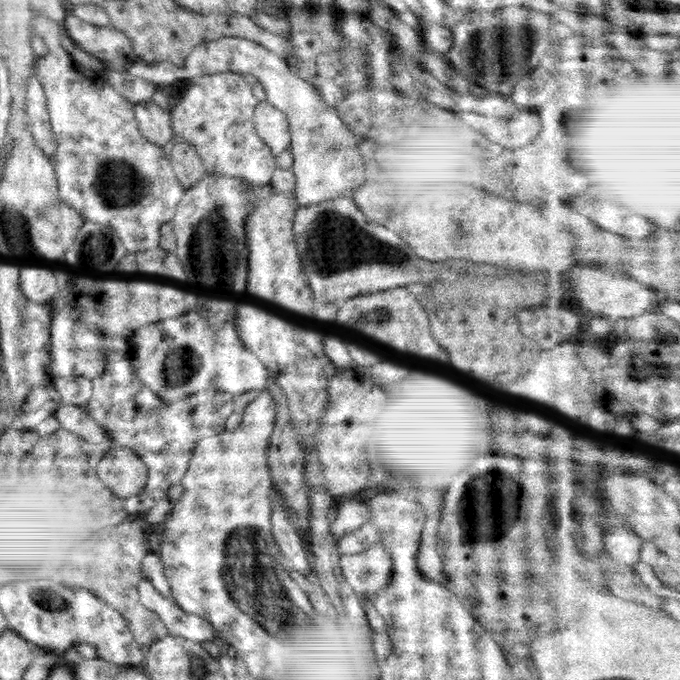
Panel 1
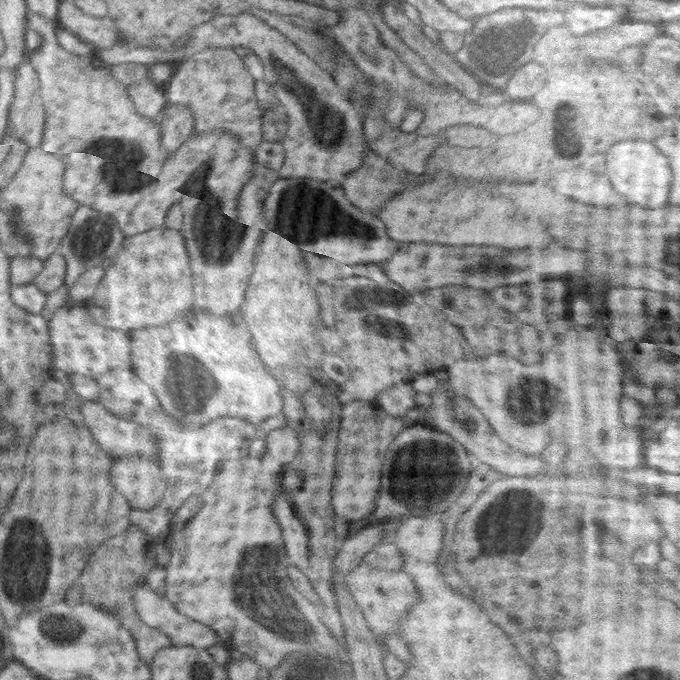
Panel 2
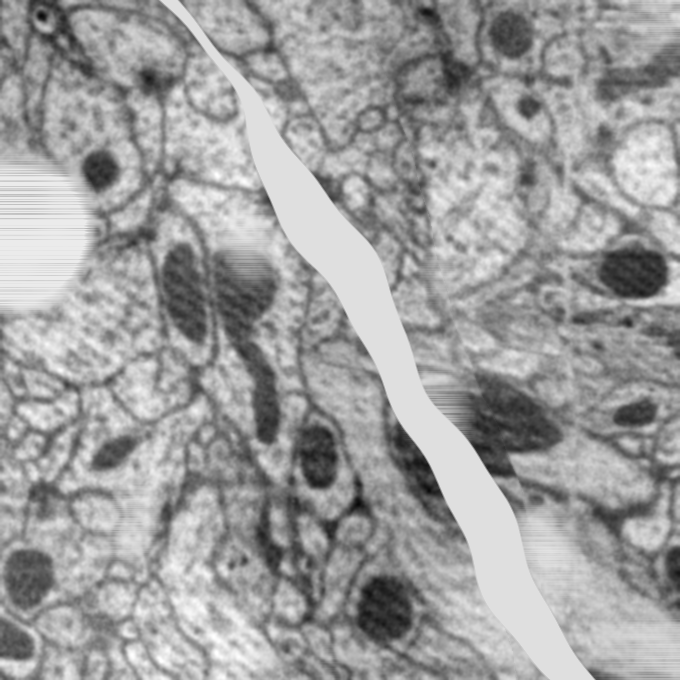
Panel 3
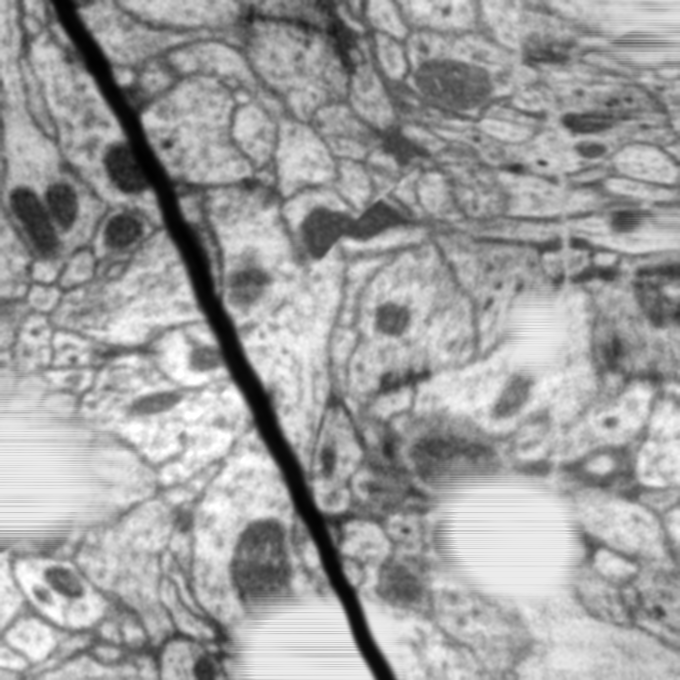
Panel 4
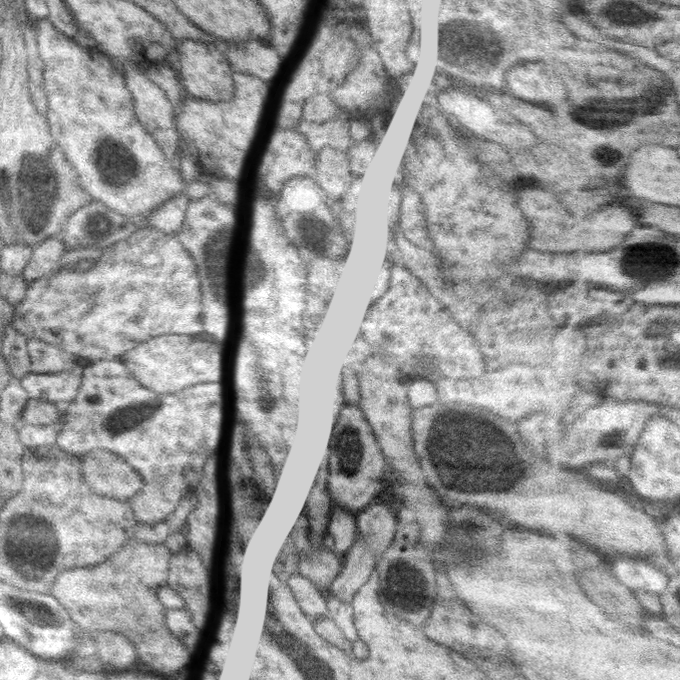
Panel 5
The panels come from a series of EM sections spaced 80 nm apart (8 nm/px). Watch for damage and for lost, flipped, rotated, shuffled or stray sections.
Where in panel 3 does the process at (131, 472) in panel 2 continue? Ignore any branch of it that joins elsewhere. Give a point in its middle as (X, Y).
(97, 513)

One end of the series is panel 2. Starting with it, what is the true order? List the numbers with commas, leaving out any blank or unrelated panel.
2, 1, 4, 5, 3

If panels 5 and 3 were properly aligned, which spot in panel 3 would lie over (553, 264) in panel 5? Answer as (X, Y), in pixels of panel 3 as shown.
(538, 262)

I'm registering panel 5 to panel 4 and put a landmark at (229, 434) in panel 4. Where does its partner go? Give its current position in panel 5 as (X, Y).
(185, 461)

